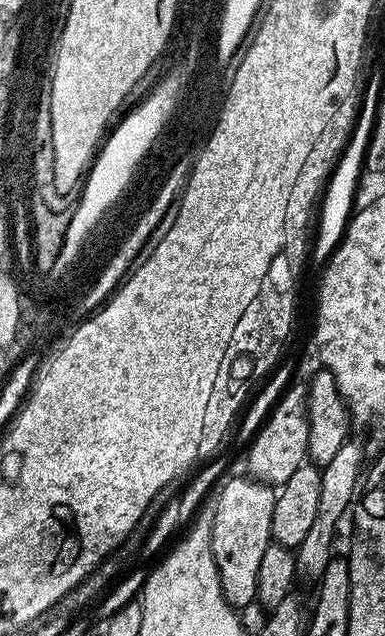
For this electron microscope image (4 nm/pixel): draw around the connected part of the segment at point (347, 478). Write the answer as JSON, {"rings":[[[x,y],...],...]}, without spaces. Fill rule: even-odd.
{"rings":[[[353,437],[341,446],[339,453],[335,453],[333,460],[327,461],[327,465],[321,468],[322,492],[319,493],[319,510],[315,512],[315,522],[311,524],[307,537],[303,537],[303,541],[295,549],[297,574],[302,580],[304,578],[313,579],[312,581],[320,580],[321,574],[327,569],[330,561],[334,559],[333,538],[337,535],[337,526],[340,525],[345,510],[347,510],[347,515],[350,508],[354,506],[355,496],[358,494],[359,484],[363,479],[361,462],[364,459],[365,447],[356,437]]]}

